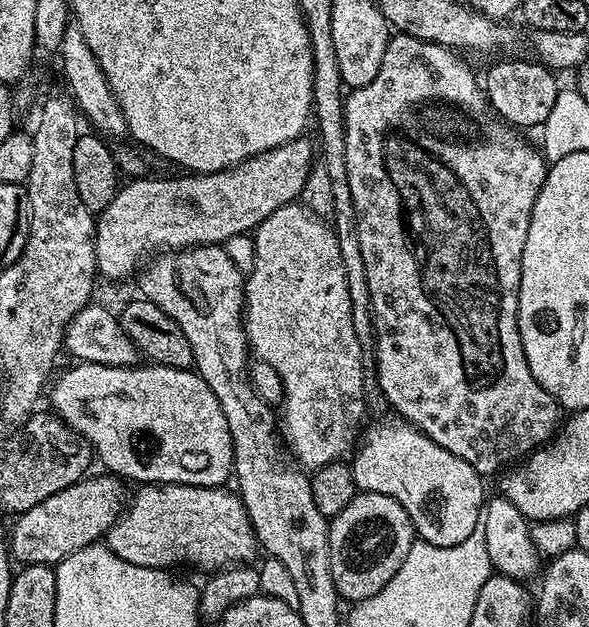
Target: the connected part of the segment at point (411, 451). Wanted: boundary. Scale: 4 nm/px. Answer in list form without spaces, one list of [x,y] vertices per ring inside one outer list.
[[[401,418],[375,423],[368,431],[362,433],[360,442],[351,458],[350,468],[358,491],[385,494],[405,507],[414,524],[415,533],[422,543],[448,548],[460,545],[473,534],[482,519],[487,498],[483,488],[483,477],[471,463],[449,453],[444,447],[437,446],[422,431],[412,427]]]

